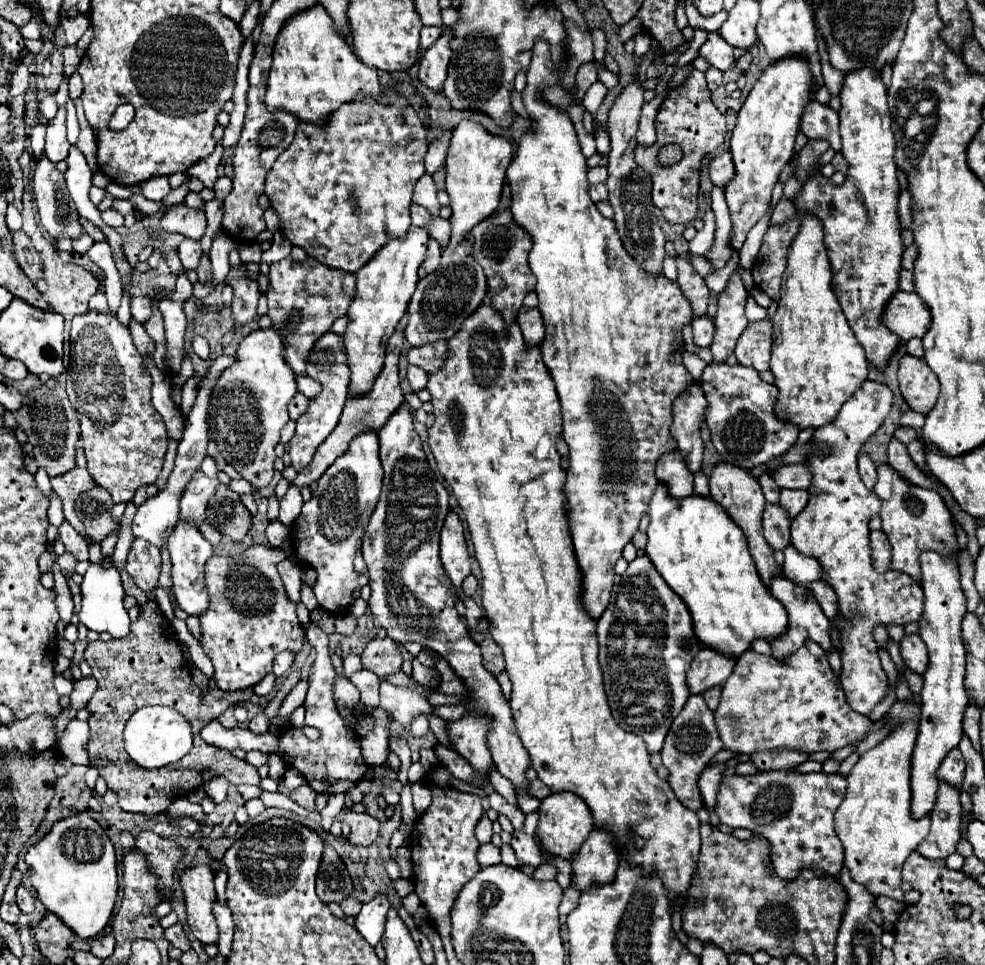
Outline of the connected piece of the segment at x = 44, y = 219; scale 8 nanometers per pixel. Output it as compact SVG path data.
M43 154L35 164L33 174L33 192L41 216L41 224L53 236L69 236L77 238L83 232L77 222L79 214L75 202L69 196L65 176L55 168L55 164Z

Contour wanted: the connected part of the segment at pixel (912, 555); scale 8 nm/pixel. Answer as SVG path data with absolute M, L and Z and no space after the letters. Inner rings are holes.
M889 464L879 466L877 476L879 476L879 480L877 480L873 492L881 500L881 512L879 512L881 522L883 522L881 530L887 534L887 538L891 542L891 570L909 574L917 584L921 584L921 568L919 568L919 554L921 552L935 550L935 552L939 552L943 556L955 556L959 552L959 544L957 544L957 536L955 536L955 526L953 526L953 516L947 510L943 498L935 490L925 490L925 488L919 488L919 486L913 486L913 484L905 482Z

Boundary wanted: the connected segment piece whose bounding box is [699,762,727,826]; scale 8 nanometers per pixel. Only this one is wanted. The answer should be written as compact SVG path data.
M725 762L713 764L713 766L709 766L709 768L701 774L701 780L699 780L699 788L701 788L701 794L703 794L703 802L705 802L705 808L709 810L709 824L711 824L711 826L719 826L719 824L721 824L721 822L717 820L717 816L715 816L715 800L717 800L717 790L719 790L719 786L721 786L725 768L727 768Z

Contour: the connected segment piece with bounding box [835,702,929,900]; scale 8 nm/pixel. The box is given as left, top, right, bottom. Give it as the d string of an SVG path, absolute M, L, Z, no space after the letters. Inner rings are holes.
M895 702L887 714L887 728L891 734L869 752L861 754L859 762L847 776L847 794L835 814L835 832L843 844L843 866L849 870L851 878L867 888L873 896L889 896L893 900L903 900L901 890L901 866L905 858L919 846L919 842L929 832L929 816L921 820L911 818L911 752L915 746L915 734L919 724L919 704L917 702Z

